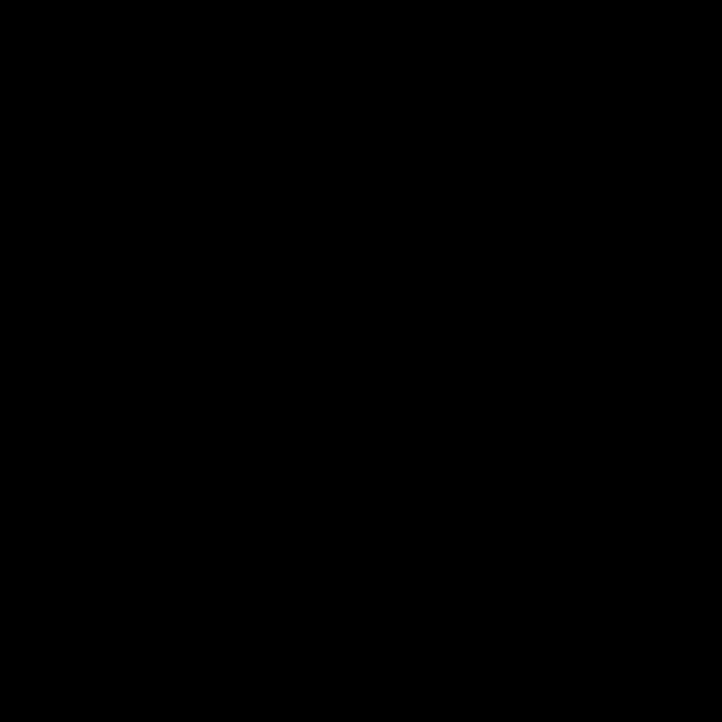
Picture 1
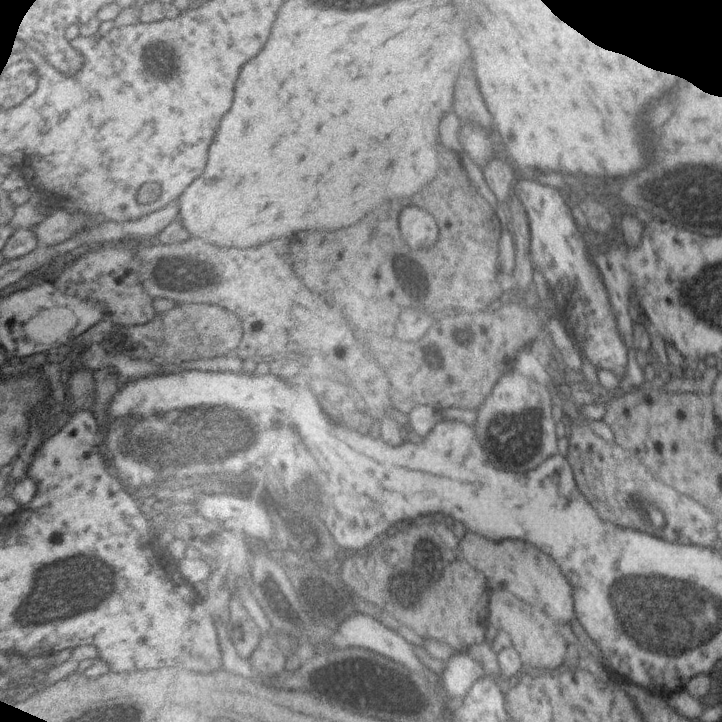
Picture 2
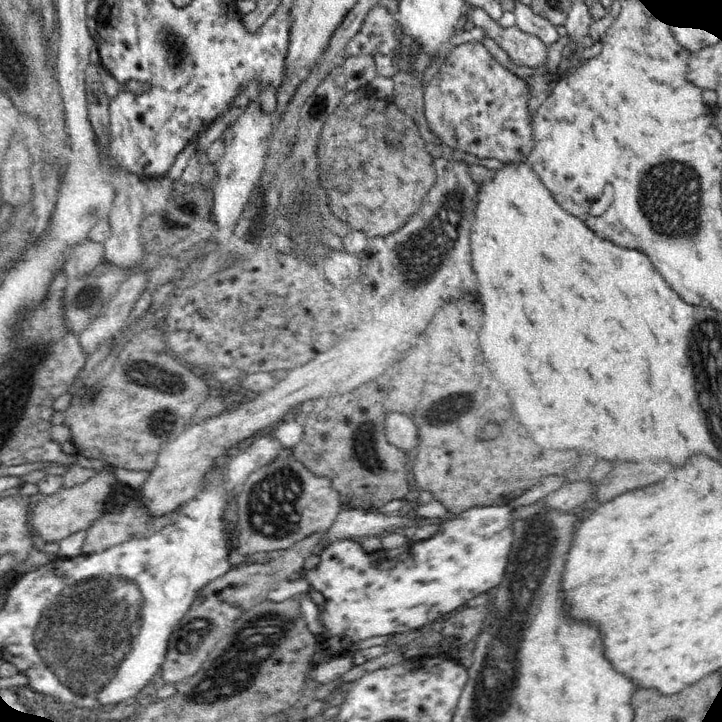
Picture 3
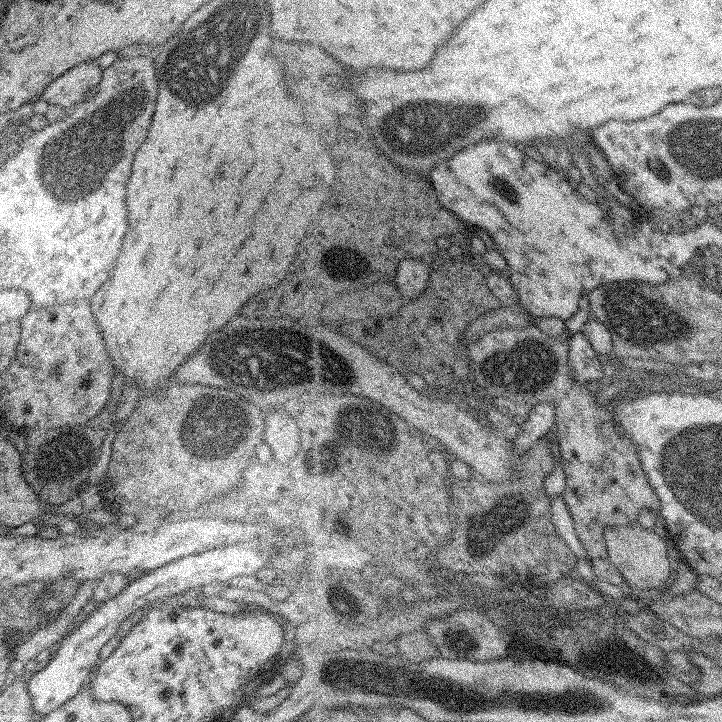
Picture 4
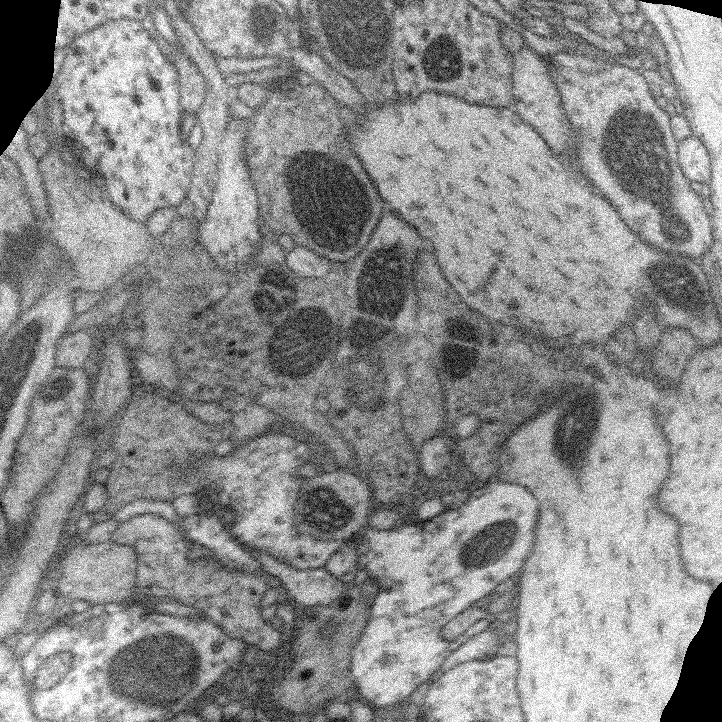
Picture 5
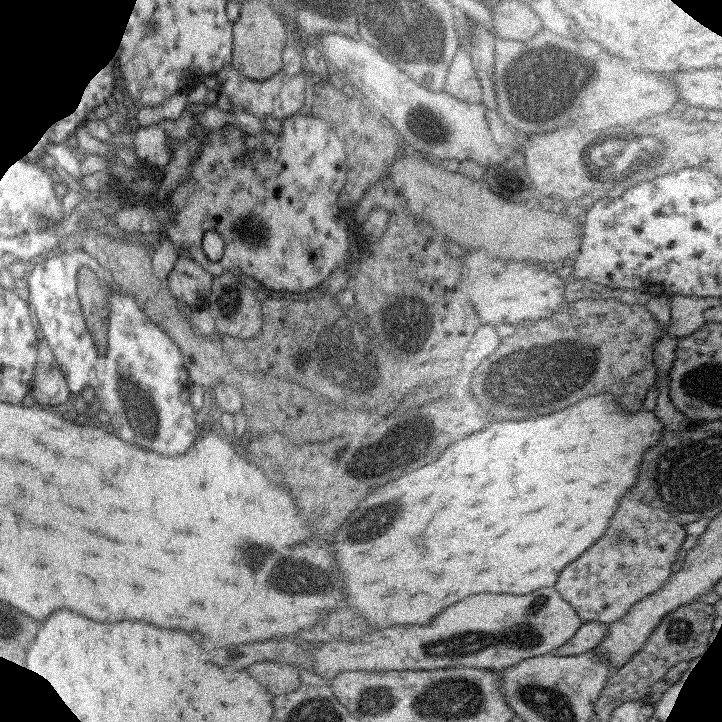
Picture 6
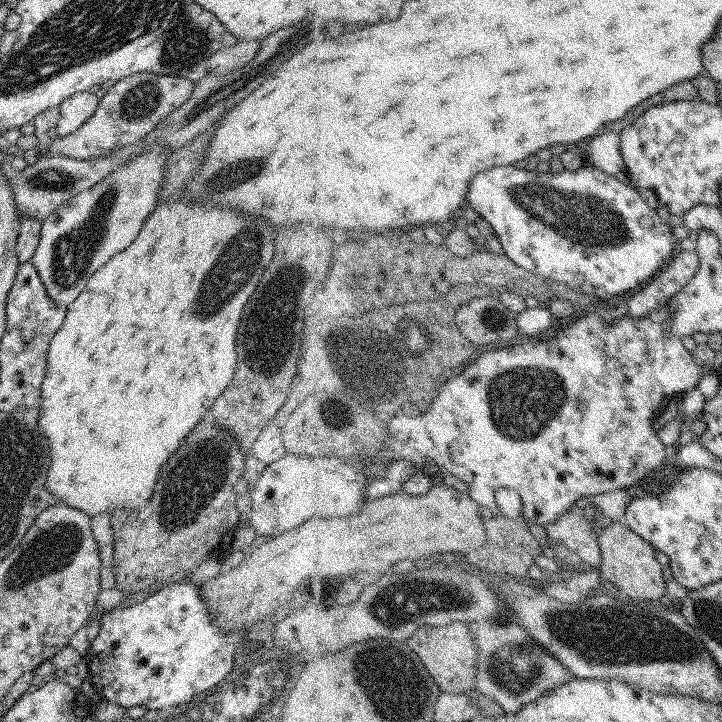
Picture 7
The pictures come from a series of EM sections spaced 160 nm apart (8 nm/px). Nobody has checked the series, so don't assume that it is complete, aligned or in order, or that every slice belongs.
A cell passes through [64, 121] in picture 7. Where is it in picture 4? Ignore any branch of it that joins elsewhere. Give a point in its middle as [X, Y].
[71, 89]

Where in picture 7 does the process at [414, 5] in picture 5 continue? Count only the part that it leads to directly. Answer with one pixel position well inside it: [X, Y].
[32, 320]

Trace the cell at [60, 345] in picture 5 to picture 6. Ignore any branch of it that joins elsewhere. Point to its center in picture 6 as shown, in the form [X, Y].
[461, 82]

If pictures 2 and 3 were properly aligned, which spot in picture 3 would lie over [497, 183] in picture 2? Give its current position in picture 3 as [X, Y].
[527, 511]

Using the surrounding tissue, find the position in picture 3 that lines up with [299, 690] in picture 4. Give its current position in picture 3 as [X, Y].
[99, 152]

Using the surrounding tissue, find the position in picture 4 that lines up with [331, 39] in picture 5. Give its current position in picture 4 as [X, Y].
[59, 478]

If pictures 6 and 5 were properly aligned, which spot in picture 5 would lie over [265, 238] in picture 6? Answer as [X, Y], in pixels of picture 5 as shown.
[279, 494]

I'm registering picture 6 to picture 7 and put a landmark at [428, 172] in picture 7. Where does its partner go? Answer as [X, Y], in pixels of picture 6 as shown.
[196, 475]

